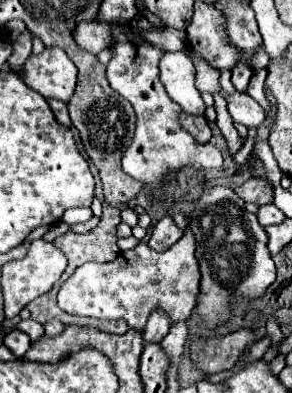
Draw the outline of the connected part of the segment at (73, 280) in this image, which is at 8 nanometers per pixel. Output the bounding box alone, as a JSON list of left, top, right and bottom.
[57,223,201,329]

